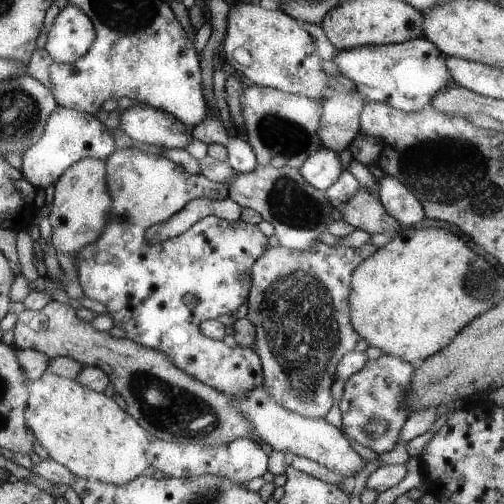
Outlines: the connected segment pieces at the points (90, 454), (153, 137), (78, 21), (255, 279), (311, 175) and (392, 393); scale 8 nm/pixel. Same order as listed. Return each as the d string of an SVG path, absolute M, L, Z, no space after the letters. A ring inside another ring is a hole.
M45 371L43 376L31 384L24 414L26 424L38 440L38 444L46 450L48 457L76 477L124 486L134 478L142 476L150 467L150 462L146 458L151 443L146 436L147 431L112 398L90 388L84 388L74 379L66 379Z
M148 105L120 111L119 128L134 141L168 149L184 149L193 140L192 128Z
M68 4L56 16L44 50L53 62L73 64L88 52L94 38L92 20L80 8Z
M370 241L360 248L346 246L328 246L316 242L308 250L290 250L266 248L266 252L254 262L251 270L252 286L248 294L247 320L254 326L256 338L250 349L260 358L263 371L263 386L276 398L284 408L308 416L324 419L334 404L330 386L334 381L334 372L339 366L340 358L346 352L365 352L369 348L364 338L354 330L350 322L349 297L352 272L377 252Z
M320 148L312 154L298 169L309 186L320 191L327 191L343 173L339 154L328 148Z
M381 355L378 360L366 362L360 371L350 376L344 384L344 394L340 400L343 434L352 438L354 442L362 443L362 446L374 450L378 455L393 450L398 443L398 434L411 414L408 412L408 404L406 404L406 392L410 390L412 374L416 367L417 365L404 362L400 358ZM371 418L386 421L388 430L385 435L374 438L364 430L364 426L370 422Z

